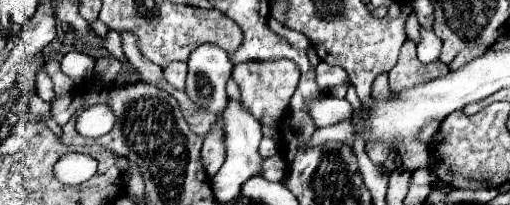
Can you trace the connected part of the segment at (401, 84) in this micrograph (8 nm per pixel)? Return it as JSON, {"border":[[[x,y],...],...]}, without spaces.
{"border":[[[406,39],[400,49],[398,63],[388,73],[388,83],[394,93],[402,93],[402,91],[418,87],[422,83],[428,83],[436,77],[442,77],[442,75],[446,75],[446,71],[450,71],[448,65],[444,65],[440,61],[434,61],[428,65],[420,63],[416,57],[416,45],[410,39]]]}

